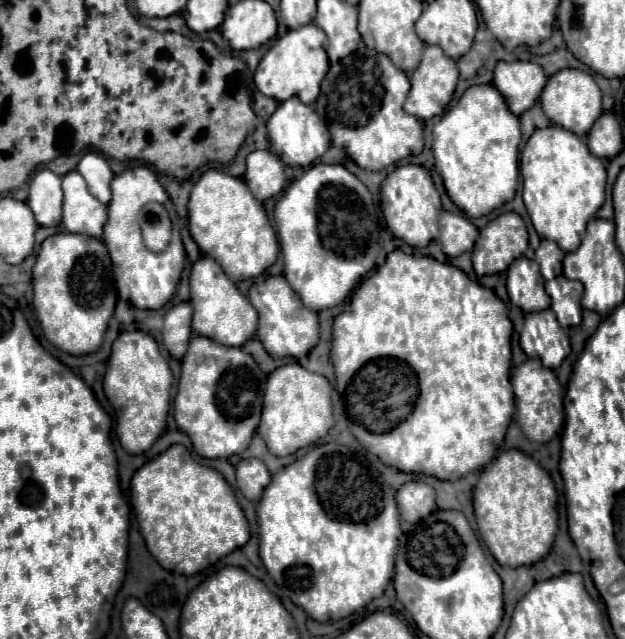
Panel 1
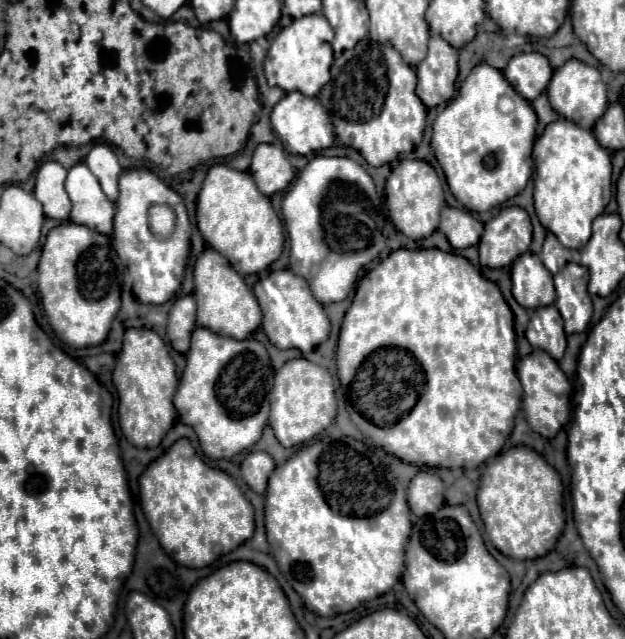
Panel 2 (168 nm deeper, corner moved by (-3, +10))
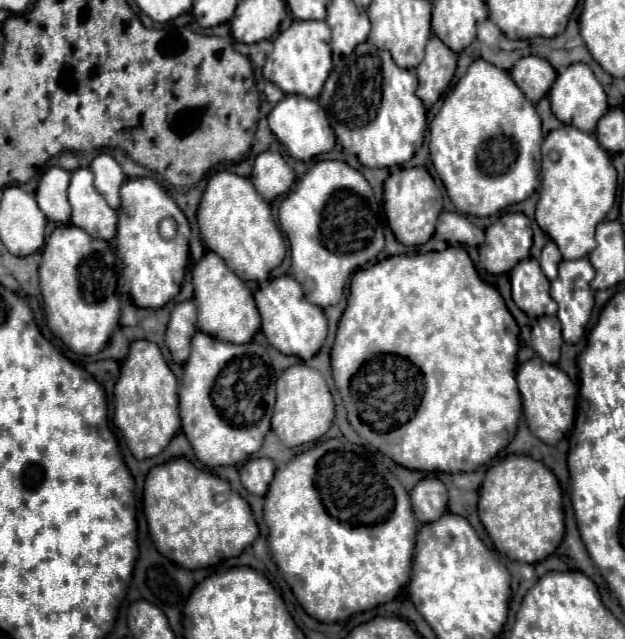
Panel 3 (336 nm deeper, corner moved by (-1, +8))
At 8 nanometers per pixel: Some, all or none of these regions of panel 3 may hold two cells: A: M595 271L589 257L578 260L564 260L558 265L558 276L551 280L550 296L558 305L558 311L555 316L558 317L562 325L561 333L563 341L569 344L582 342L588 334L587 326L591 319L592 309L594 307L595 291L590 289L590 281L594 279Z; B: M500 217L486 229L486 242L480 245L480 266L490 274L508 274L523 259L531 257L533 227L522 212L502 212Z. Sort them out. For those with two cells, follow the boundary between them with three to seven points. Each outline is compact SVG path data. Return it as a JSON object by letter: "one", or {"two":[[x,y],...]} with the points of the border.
{"A":"one","B":"one"}

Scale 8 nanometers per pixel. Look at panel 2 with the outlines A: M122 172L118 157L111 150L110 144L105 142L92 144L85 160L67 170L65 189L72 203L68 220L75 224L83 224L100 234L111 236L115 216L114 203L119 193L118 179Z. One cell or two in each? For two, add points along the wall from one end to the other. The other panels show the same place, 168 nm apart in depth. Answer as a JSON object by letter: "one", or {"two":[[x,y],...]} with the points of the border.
{"A":{"two":[[84,161],[89,171],[97,179],[103,193],[114,202]]}}

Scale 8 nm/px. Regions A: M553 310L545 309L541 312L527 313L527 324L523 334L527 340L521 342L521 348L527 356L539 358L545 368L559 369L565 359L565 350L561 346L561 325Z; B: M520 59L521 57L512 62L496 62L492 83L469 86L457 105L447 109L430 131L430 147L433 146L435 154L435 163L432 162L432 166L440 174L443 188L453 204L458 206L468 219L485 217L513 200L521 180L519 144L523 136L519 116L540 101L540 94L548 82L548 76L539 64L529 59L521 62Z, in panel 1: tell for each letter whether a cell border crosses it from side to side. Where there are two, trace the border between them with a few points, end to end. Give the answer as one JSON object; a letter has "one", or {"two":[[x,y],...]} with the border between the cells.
{"A":"one","B":{"two":[[493,83],[505,104],[518,117]]}}

